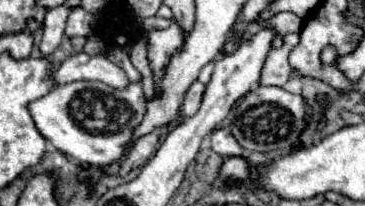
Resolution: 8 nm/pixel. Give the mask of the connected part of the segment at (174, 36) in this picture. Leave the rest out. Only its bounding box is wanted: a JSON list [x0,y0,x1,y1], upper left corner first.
[147,21,183,79]

